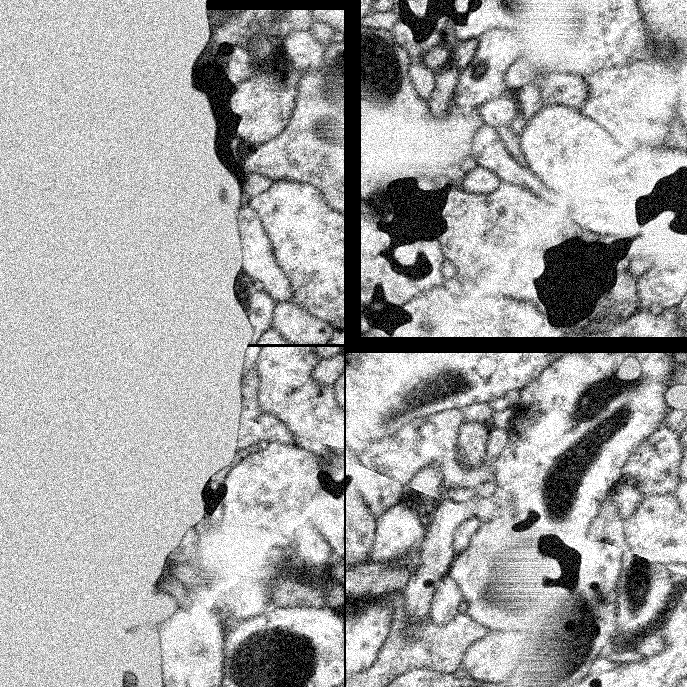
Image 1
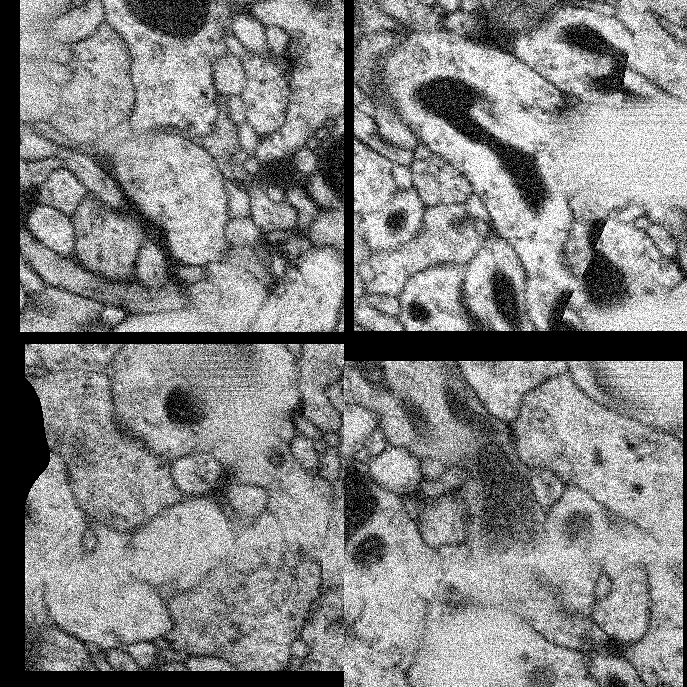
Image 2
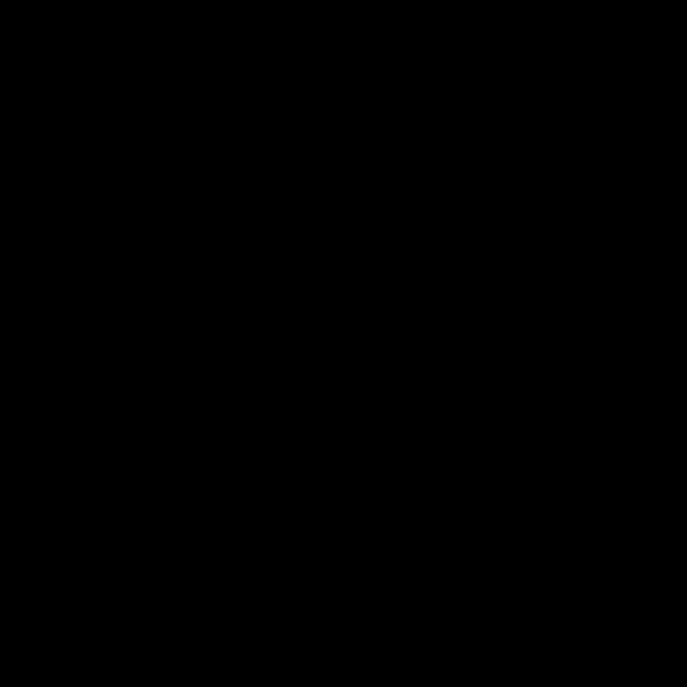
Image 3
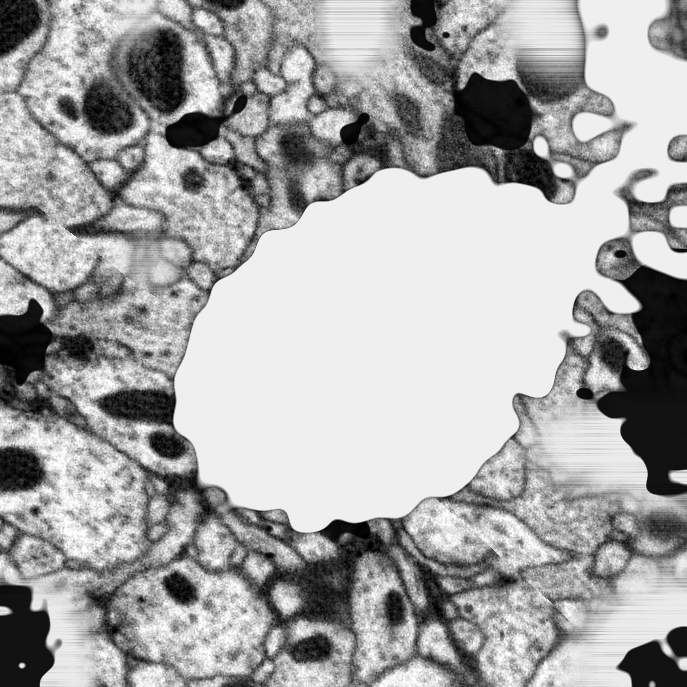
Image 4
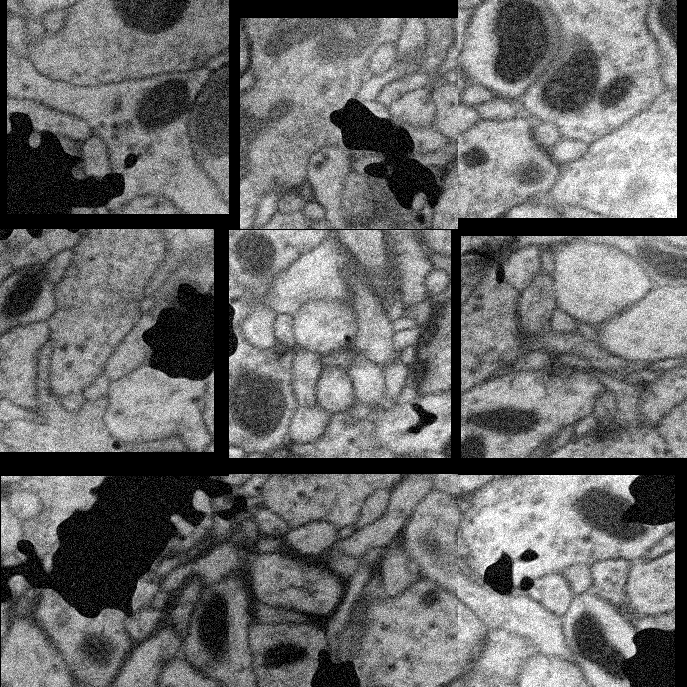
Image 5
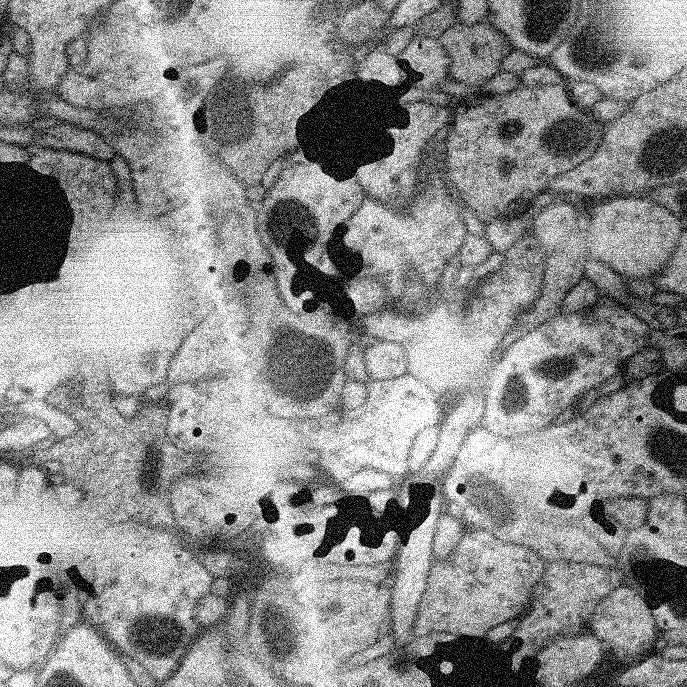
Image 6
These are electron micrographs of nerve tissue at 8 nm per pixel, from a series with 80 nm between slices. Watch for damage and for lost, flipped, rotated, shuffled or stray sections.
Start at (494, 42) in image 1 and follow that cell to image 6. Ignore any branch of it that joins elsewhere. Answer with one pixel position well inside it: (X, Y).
(503, 152)

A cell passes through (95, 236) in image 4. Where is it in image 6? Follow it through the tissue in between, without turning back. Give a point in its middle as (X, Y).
(634, 236)

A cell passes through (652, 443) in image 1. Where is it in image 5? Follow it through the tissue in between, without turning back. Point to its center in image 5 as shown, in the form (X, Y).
(552, 592)

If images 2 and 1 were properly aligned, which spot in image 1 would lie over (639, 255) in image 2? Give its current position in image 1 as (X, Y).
(487, 544)

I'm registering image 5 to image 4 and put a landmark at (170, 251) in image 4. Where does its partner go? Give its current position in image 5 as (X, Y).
(506, 244)

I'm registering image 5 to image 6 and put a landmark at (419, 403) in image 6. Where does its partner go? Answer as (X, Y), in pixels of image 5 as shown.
(370, 442)

